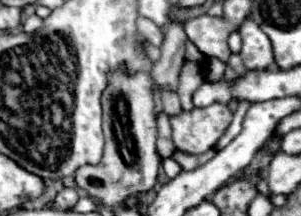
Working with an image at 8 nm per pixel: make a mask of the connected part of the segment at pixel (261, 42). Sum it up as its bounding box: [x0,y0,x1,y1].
[239,18,274,70]

